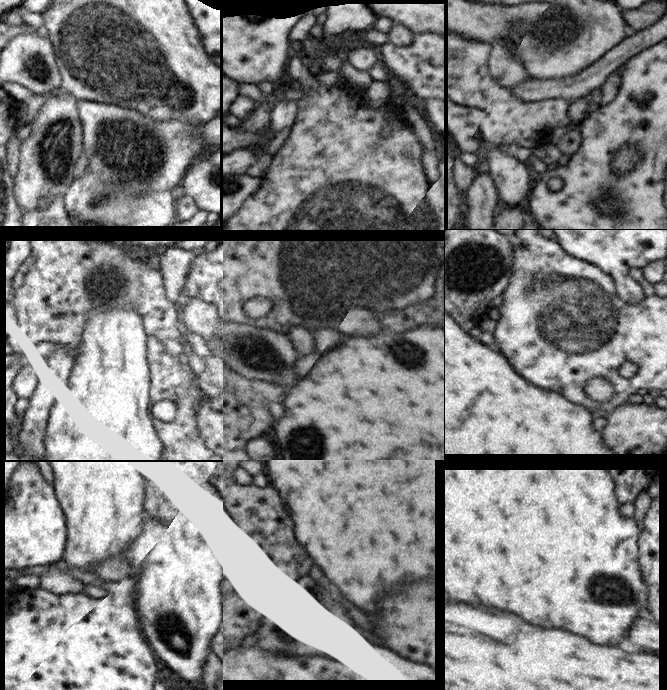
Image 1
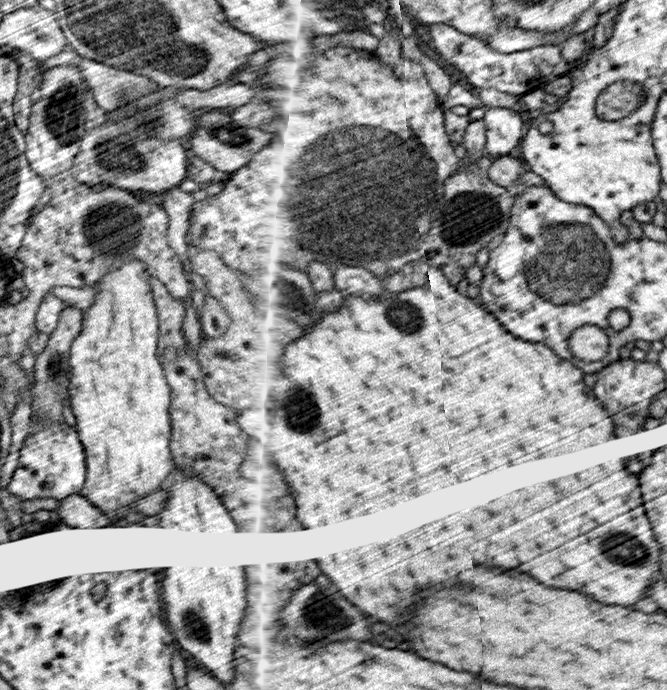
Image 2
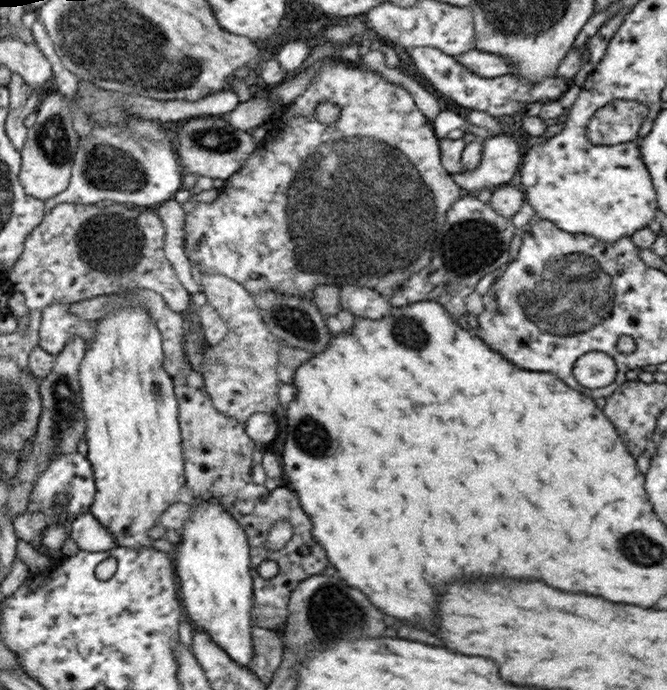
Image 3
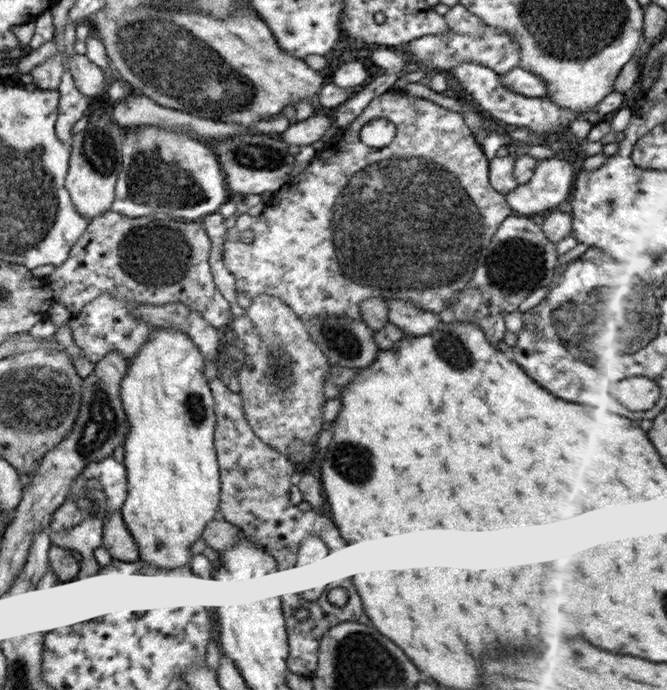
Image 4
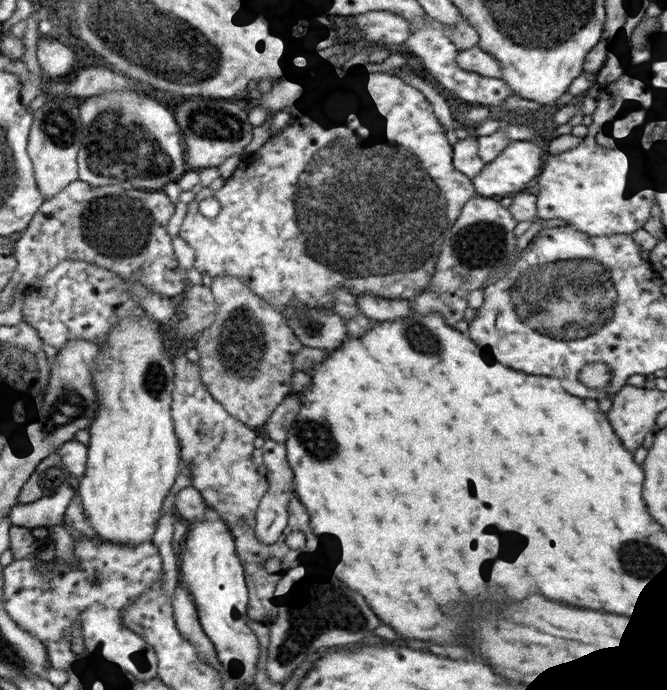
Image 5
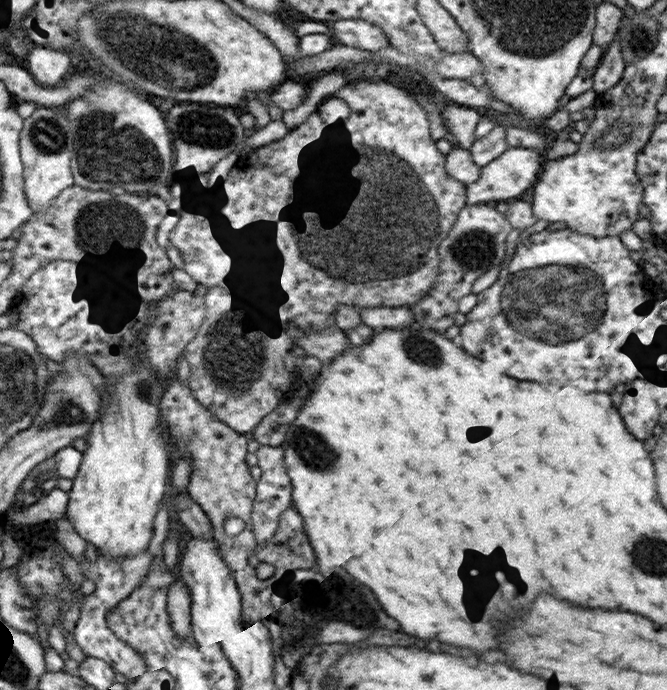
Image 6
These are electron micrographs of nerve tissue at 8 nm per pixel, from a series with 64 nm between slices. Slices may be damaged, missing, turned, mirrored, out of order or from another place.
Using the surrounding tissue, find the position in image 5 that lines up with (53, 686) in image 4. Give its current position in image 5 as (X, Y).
(8, 622)

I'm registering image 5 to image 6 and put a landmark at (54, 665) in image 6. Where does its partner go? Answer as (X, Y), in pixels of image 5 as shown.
(62, 660)

